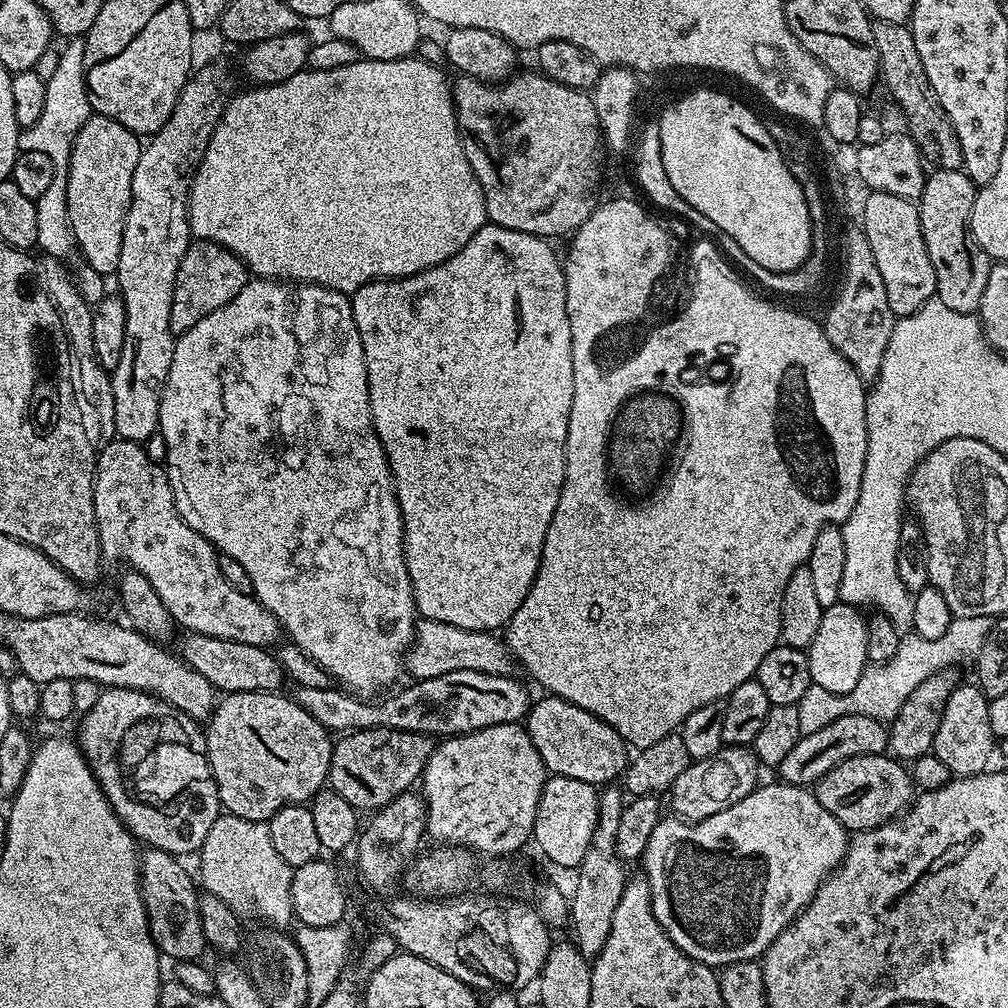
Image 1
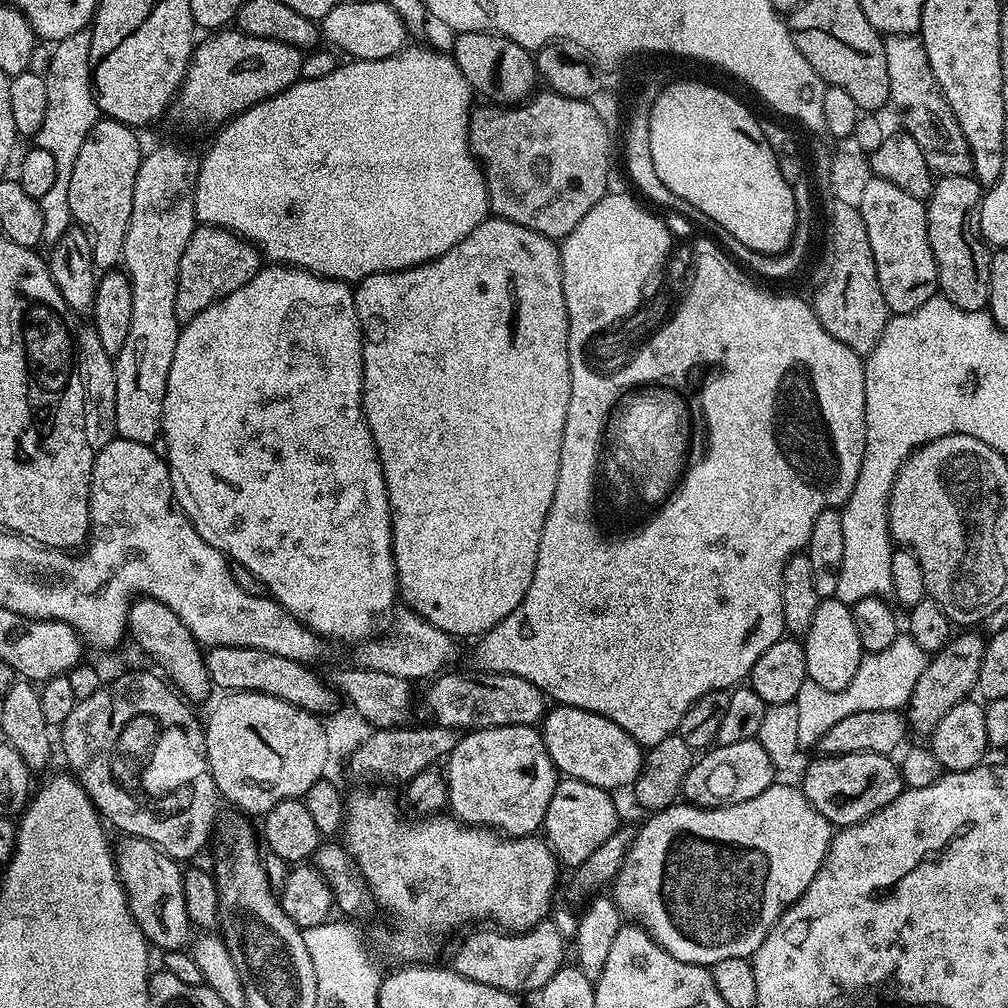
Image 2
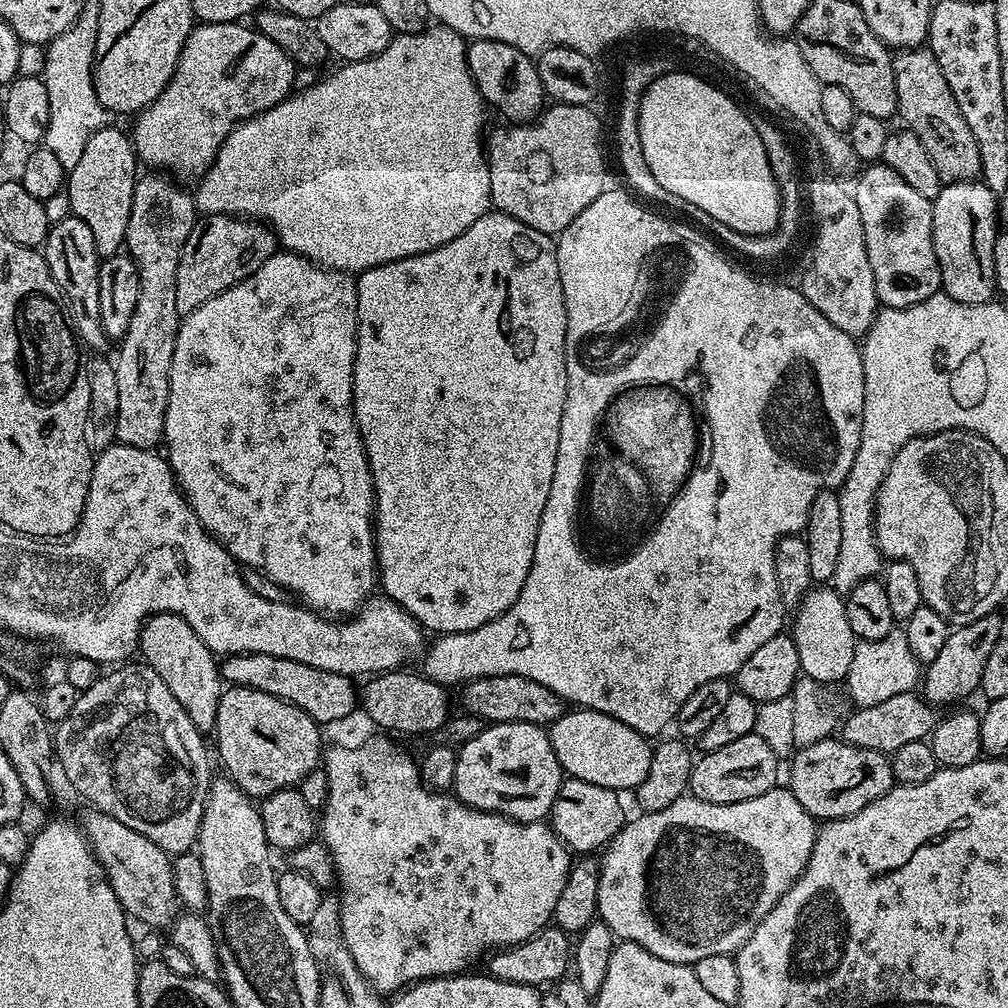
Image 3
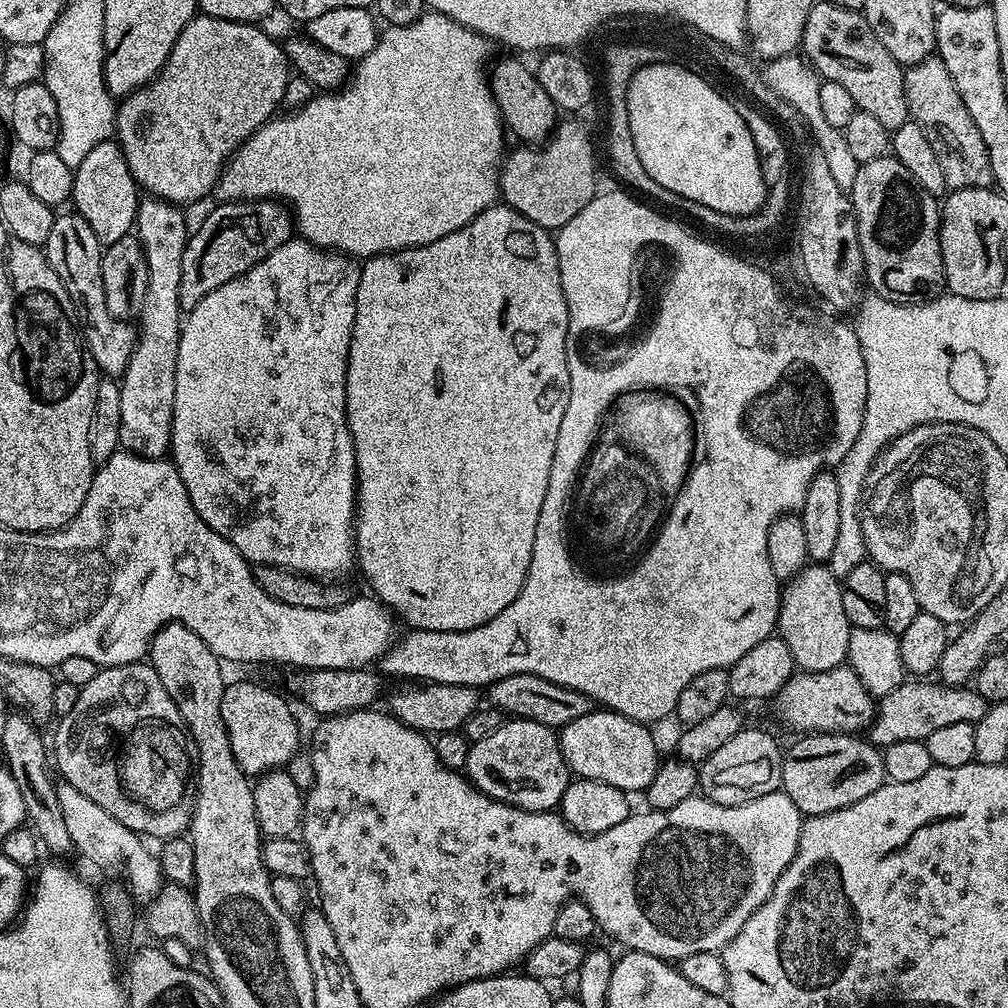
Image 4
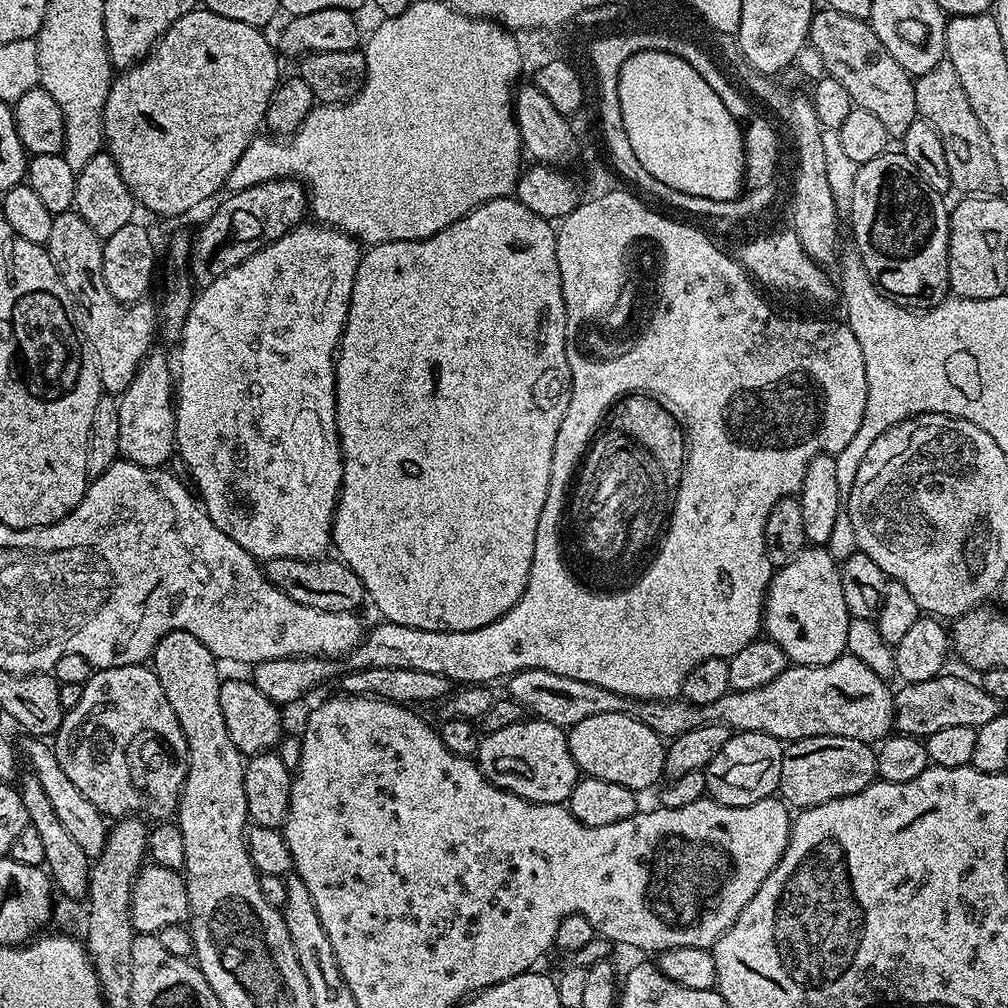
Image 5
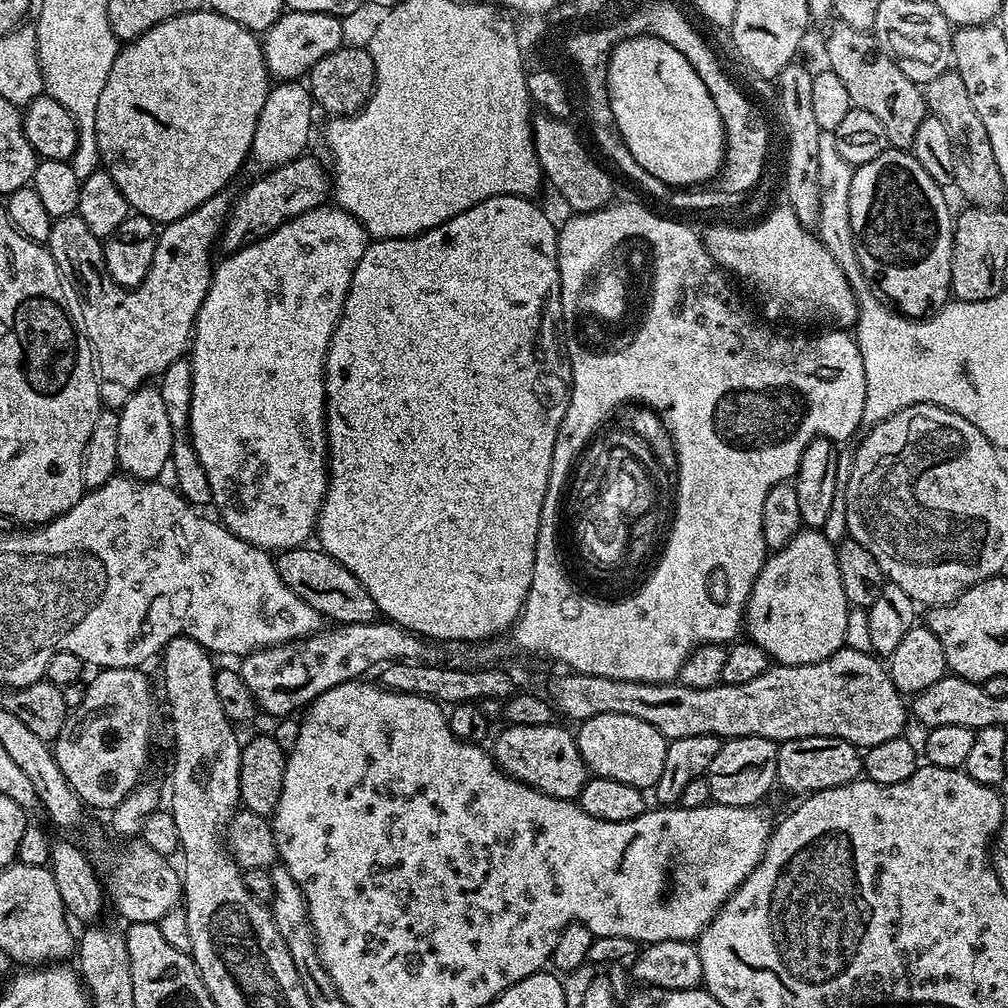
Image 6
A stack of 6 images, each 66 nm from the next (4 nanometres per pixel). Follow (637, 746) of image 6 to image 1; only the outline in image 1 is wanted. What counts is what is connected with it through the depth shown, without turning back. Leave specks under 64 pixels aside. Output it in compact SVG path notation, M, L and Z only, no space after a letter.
M548 694L531 705L526 717L526 727L534 750L542 754L545 769L551 775L578 778L578 782L590 782L597 786L608 786L623 777L630 759L624 740L606 722L594 714Z

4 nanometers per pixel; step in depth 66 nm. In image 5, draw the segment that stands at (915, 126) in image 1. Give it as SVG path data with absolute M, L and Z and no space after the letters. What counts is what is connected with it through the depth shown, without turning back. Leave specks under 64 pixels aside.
M947 58L940 61L934 70L915 77L916 110L919 119L930 122L934 130L938 130L938 138L942 138L942 150L946 150L946 166L950 166L950 182L955 191L970 196L999 196L1002 193L1002 181L998 178L998 166L994 163L994 154L990 150L990 138L986 138L986 130L982 130L982 122L974 114L970 106L970 98L966 98L966 90L962 90L962 81L954 66Z

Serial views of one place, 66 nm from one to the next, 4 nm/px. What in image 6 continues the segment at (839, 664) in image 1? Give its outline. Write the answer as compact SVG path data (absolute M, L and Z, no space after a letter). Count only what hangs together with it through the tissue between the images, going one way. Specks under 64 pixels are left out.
M801 530L796 536L785 544L783 548L777 548L765 559L762 570L758 574L758 578L752 587L752 593L748 599L748 606L744 610L743 627L746 629L747 639L751 643L756 644L762 649L769 658L777 665L782 664L813 664L814 662L822 662L826 658L830 658L830 654L834 654L839 648L845 647L844 639L846 638L846 618L848 617L848 609L850 605L846 598L846 590L842 590L842 574L838 574L838 558L836 557L836 545L829 542L820 530Z

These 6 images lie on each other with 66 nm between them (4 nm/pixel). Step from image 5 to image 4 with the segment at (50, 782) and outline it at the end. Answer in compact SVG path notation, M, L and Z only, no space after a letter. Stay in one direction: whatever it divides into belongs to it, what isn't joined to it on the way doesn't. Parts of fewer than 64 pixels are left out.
M63 782L56 784L59 805L62 806L63 821L66 822L67 833L70 834L72 848L80 851L90 863L104 872L121 872L122 883L132 895L133 901L147 902L160 893L162 877L160 861L155 851L151 852L142 839L141 833L131 832L118 818L106 814L98 802L93 802L82 794L82 790L74 790L74 786Z

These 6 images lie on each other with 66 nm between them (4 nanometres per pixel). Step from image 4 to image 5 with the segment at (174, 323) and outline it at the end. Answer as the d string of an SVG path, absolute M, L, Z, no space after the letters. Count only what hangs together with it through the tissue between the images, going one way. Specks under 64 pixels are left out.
M159 350L144 357L128 389L119 393L118 446L123 459L143 468L164 468L176 452L174 368Z

